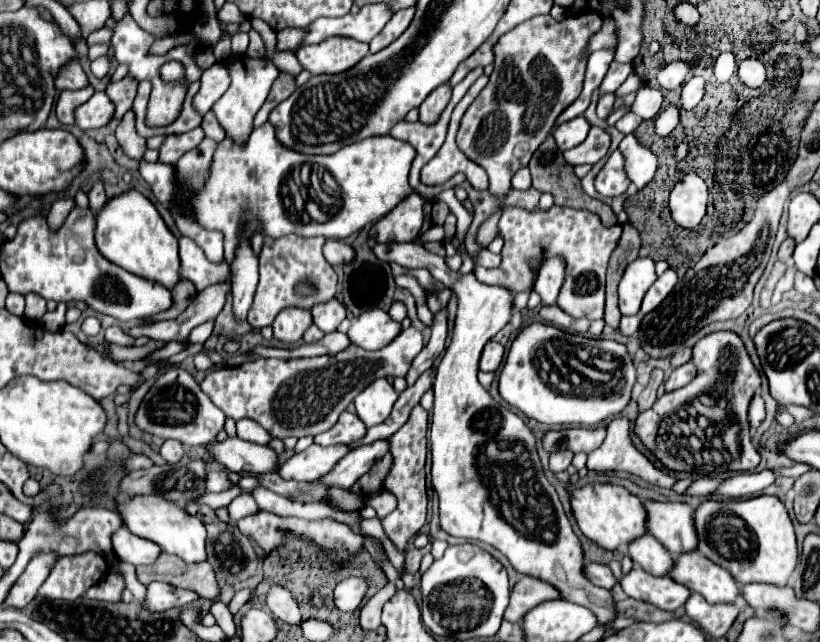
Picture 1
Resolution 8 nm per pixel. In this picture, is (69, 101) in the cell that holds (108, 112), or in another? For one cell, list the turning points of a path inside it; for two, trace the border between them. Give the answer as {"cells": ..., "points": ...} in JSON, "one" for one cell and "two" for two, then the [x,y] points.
{"cells":"two","points":[[75,125],[75,111],[81,105],[84,105],[86,102],[88,102],[88,100],[90,100],[90,98],[95,94],[96,90]]}

